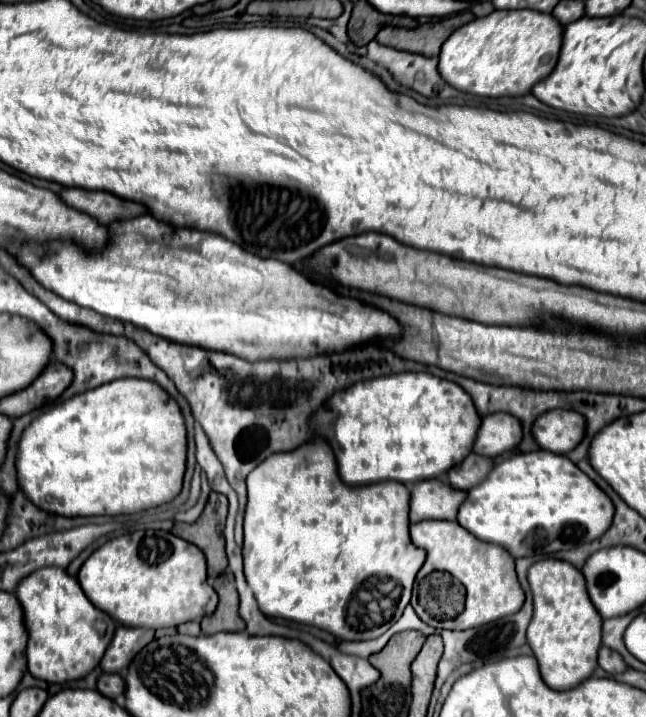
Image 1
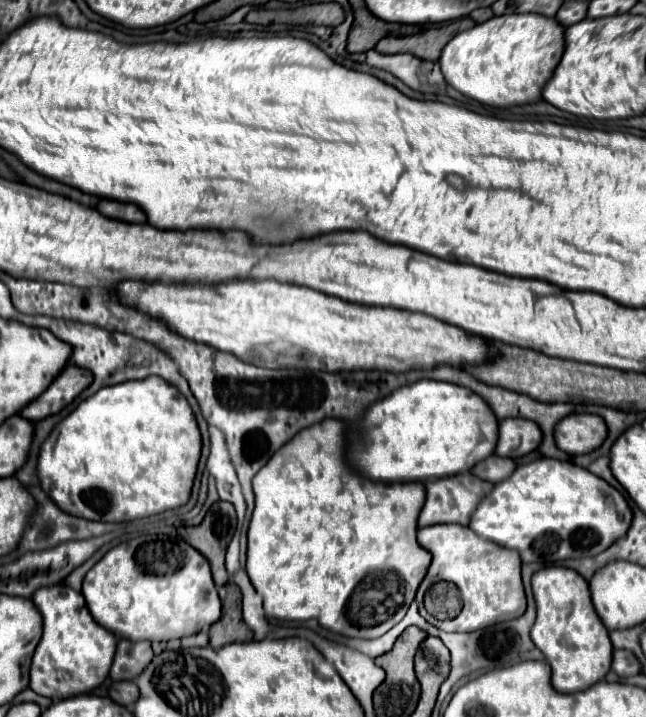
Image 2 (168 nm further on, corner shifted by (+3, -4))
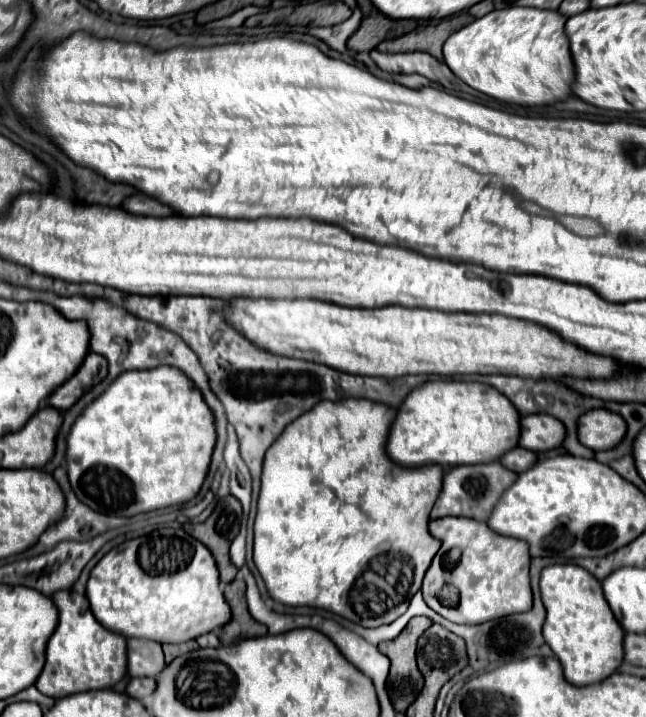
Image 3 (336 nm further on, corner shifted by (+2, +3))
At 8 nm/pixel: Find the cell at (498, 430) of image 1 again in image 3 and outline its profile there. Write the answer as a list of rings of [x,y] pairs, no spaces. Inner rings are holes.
[[[545,413],[527,415],[521,419],[521,439],[519,447],[527,447],[531,451],[551,451],[563,445],[565,425]]]

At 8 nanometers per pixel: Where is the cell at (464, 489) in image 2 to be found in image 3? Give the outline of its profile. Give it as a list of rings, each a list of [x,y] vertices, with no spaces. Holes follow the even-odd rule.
[[[499,461],[479,463],[479,465],[457,465],[445,473],[443,491],[431,511],[431,519],[439,519],[447,515],[461,515],[461,517],[471,517],[475,521],[487,521],[497,501],[515,483],[515,479],[517,475],[509,471],[507,467],[503,467]]]

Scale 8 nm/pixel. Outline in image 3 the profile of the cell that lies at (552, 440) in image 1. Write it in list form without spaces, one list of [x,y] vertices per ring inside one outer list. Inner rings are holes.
[[[593,409],[579,417],[579,441],[593,451],[607,451],[617,447],[625,433],[625,419],[613,411]]]

